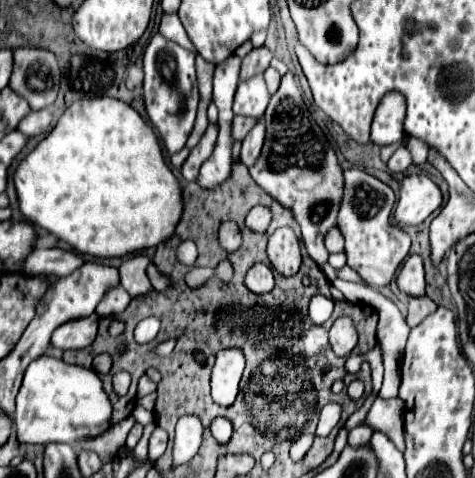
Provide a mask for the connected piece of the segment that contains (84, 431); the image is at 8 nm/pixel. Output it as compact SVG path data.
M41 355L27 367L17 395L17 441L25 445L75 445L81 439L97 439L111 429L111 413L113 407L109 395L105 393L103 383L93 369L67 365L61 359Z

